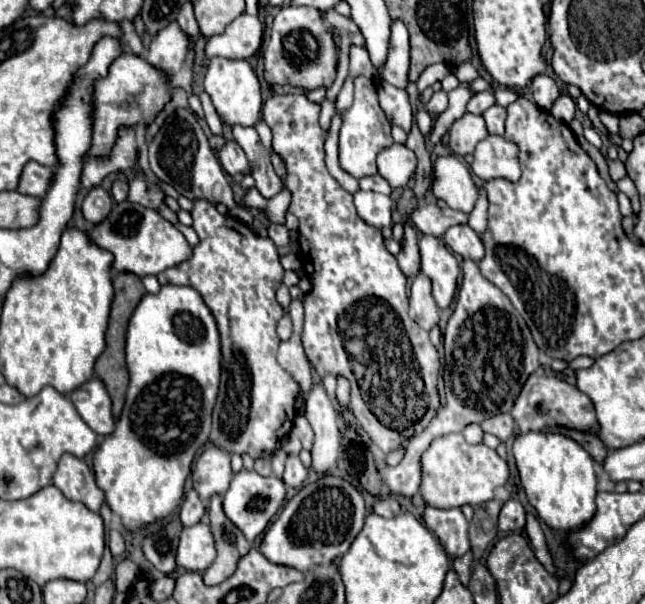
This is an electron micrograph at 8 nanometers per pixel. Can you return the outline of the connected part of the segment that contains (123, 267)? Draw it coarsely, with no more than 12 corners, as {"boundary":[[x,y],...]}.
{"boundary":[[131,201],[89,231],[113,267],[139,277],[193,247],[157,211]]}

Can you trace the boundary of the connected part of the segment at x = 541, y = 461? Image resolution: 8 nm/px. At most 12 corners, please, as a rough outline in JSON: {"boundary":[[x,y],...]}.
{"boundary":[[559,433],[515,439],[527,499],[547,527],[595,515],[597,477]]}

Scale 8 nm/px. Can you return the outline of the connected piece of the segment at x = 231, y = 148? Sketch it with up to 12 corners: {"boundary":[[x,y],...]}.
{"boundary":[[235,141],[219,151],[229,175],[249,173],[243,149]]}

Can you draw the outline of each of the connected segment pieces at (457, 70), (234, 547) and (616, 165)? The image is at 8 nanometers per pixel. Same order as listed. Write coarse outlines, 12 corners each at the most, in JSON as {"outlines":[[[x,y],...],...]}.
{"outlines":[[[469,62],[456,65],[453,73],[460,82],[479,77]],[[219,495],[207,513],[217,559],[203,573],[219,585],[251,545],[223,513]],[[607,159],[609,175],[619,181],[627,175],[625,165],[619,159]]]}

